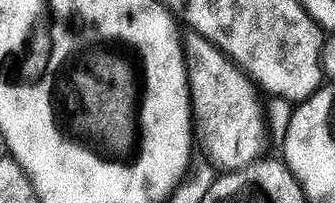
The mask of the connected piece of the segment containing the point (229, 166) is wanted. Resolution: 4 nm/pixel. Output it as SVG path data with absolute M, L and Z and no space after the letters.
M201 43L199 47L201 63L188 75L192 110L198 119L196 130L197 138L200 132L200 148L213 169L227 173L240 171L263 155L268 138L262 106L252 94L244 102L237 100L236 80L226 71L227 61L211 44Z

